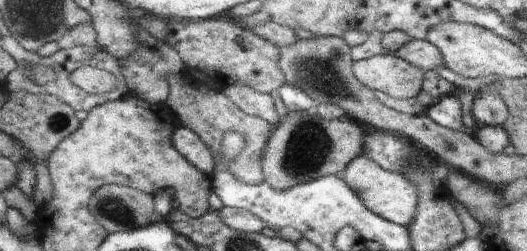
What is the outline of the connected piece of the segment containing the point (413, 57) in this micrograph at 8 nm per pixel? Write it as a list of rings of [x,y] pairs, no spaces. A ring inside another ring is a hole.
[[[415,40],[406,43],[402,49],[397,49],[396,57],[400,57],[408,63],[412,63],[424,72],[428,70],[437,71],[444,64],[441,51],[426,40]]]

